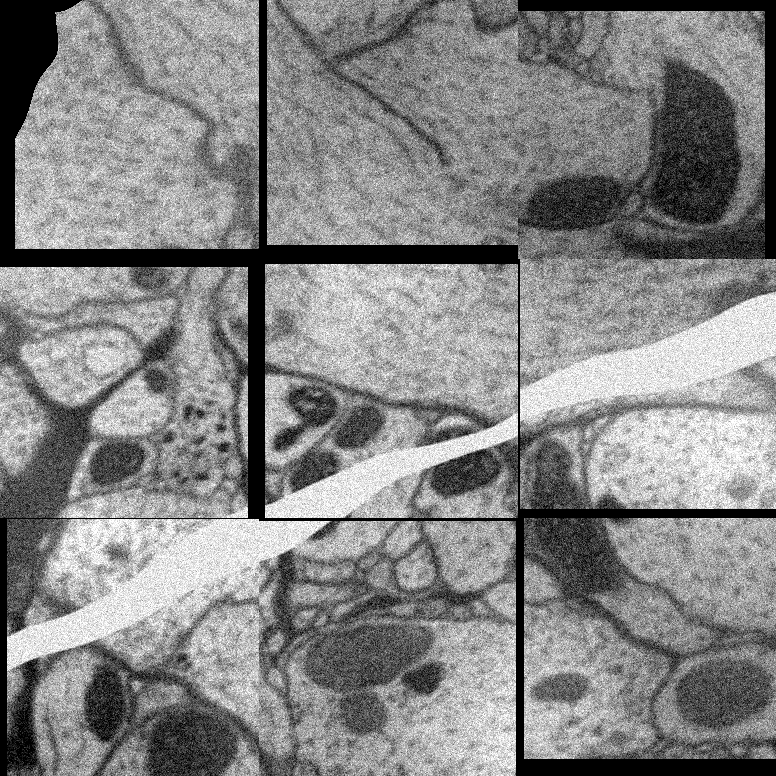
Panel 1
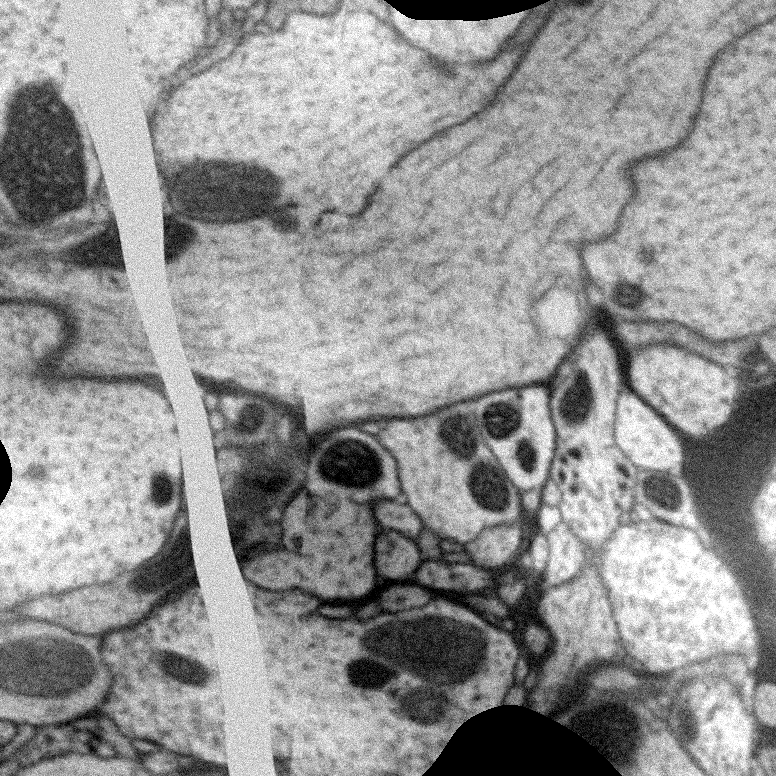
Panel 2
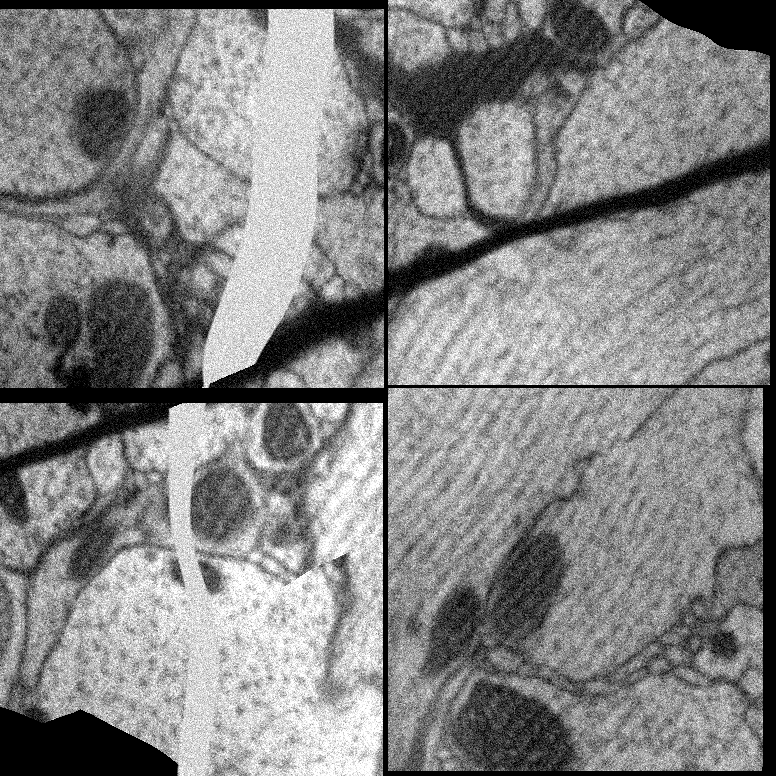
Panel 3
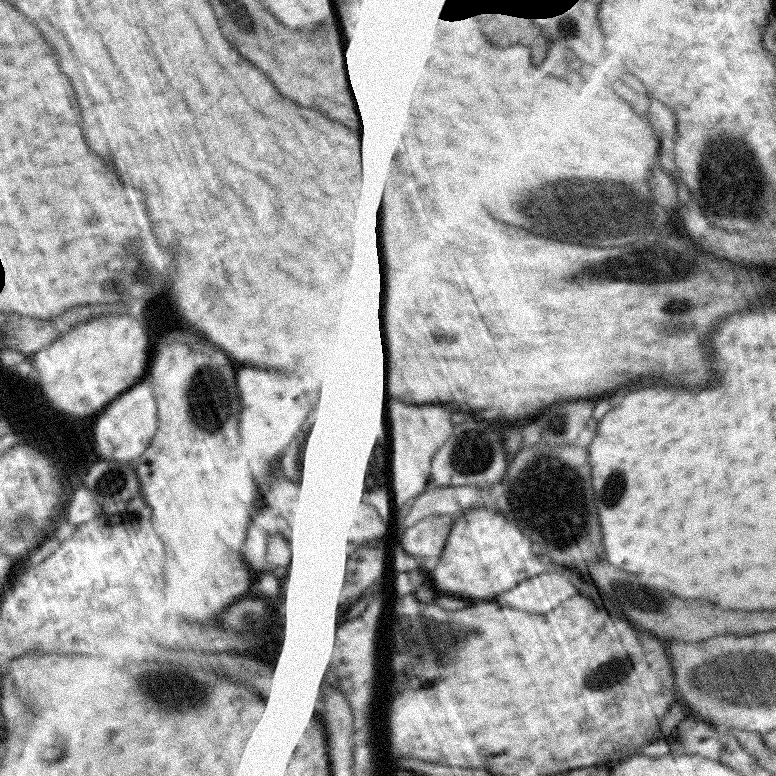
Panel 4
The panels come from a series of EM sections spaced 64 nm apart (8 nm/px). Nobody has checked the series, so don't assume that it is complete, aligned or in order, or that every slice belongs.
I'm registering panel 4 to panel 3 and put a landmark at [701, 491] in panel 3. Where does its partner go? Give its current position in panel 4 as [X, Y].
[444, 80]

